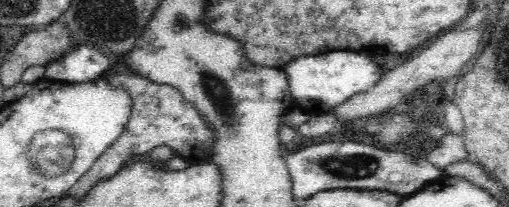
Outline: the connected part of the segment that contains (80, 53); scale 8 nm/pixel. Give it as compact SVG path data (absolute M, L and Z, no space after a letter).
M78 45L74 52L46 65L44 80L68 84L94 82L105 76L108 66L110 62L104 53L88 45Z

